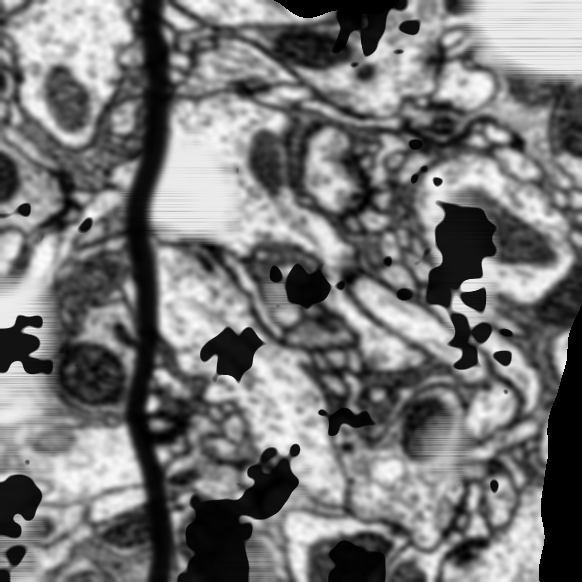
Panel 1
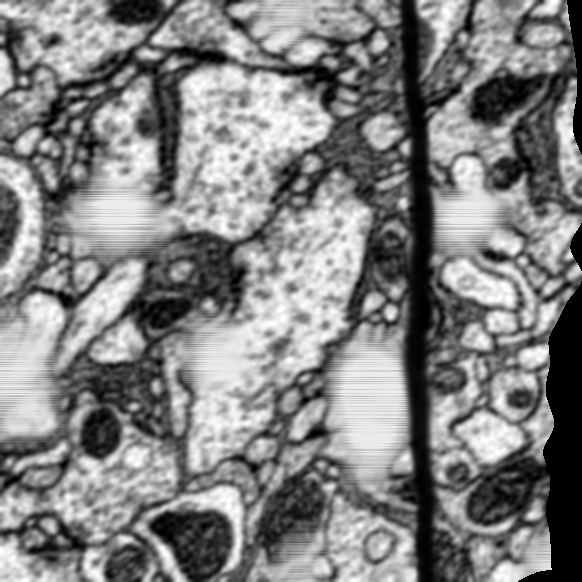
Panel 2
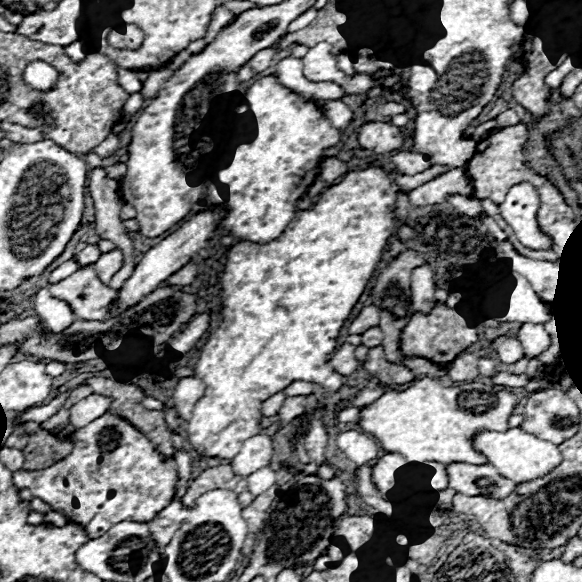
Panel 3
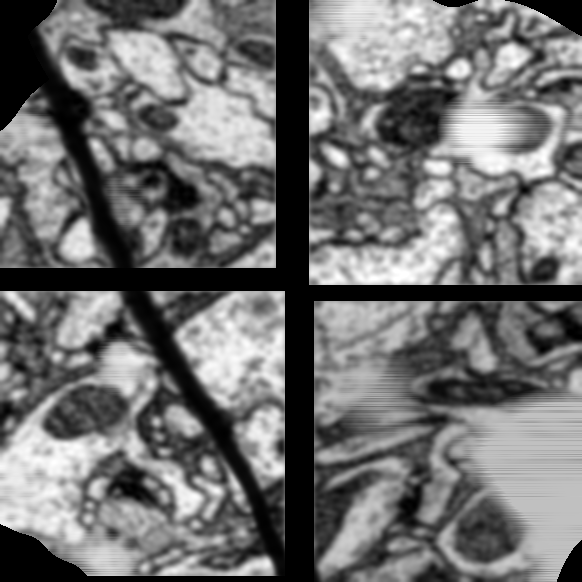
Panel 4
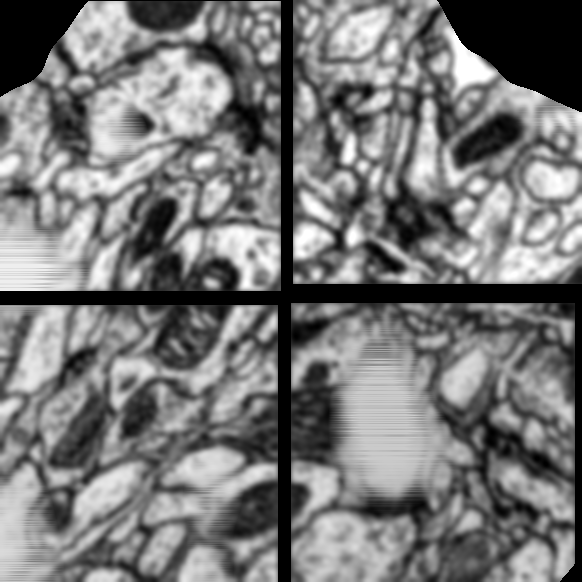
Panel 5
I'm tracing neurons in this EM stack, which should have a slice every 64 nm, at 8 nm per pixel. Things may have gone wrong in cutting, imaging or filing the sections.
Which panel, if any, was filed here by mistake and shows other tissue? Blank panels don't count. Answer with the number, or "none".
5

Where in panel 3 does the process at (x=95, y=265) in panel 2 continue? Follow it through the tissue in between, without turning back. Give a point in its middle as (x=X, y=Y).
(x=108, y=263)

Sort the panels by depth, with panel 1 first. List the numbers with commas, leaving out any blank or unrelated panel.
1, 2, 3, 4

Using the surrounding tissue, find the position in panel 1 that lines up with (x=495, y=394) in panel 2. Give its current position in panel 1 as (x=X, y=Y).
(x=7, y=457)

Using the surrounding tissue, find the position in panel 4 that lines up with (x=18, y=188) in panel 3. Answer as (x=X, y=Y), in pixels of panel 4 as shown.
(x=517, y=541)

